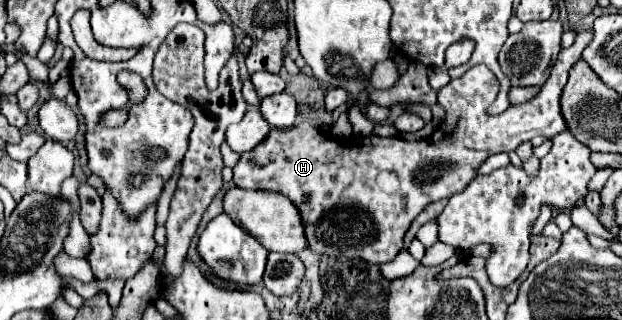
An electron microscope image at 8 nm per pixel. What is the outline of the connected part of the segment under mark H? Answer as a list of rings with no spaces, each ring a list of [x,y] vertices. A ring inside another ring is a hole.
[[[592,30],[576,34],[574,44],[560,52],[540,94],[524,102],[524,106],[510,106],[504,114],[488,116],[486,112],[497,97],[499,82],[484,64],[478,64],[462,78],[450,80],[438,92],[438,104],[446,110],[446,122],[438,126],[428,142],[410,142],[400,136],[334,140],[324,136],[314,124],[300,122],[286,130],[274,128],[256,150],[244,152],[234,166],[234,184],[246,190],[272,190],[290,198],[304,218],[312,252],[358,258],[366,264],[386,264],[402,250],[404,234],[412,220],[430,202],[450,198],[458,190],[464,190],[488,154],[512,152],[524,140],[532,140],[534,136],[552,138],[566,130],[566,122],[560,114],[560,94],[568,80],[568,70],[580,60],[592,36]],[[382,170],[398,176],[396,192],[388,194],[380,188],[378,174]],[[338,212],[340,226],[324,226],[324,230],[320,230],[322,224],[338,216]]]

